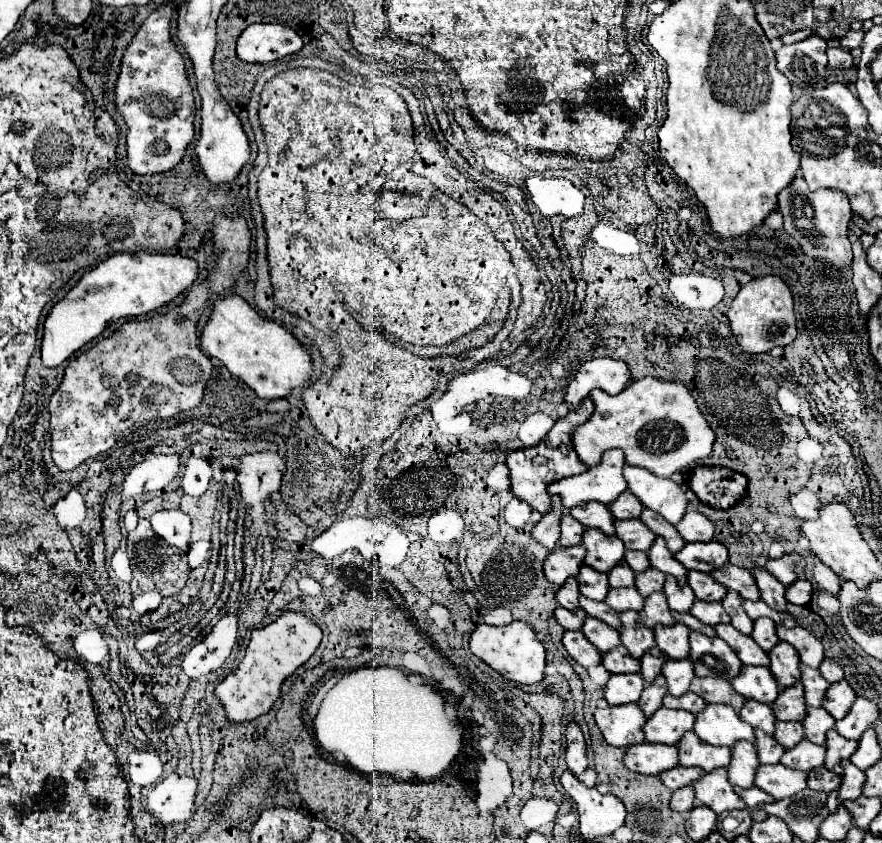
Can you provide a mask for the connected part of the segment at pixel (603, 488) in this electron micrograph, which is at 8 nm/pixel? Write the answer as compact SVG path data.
M606 450L600 458L600 464L588 468L582 474L556 480L548 486L548 494L558 494L562 498L564 508L574 508L584 502L596 500L602 504L610 504L626 490L624 476L624 452Z

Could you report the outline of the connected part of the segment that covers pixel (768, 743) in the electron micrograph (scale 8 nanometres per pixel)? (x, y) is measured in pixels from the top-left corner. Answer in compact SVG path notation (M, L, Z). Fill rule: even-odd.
M760 728L754 730L754 736L756 736L756 752L760 764L780 762L780 756L786 752L786 748L776 744L776 740L772 740L772 736L768 736L766 732L760 732Z

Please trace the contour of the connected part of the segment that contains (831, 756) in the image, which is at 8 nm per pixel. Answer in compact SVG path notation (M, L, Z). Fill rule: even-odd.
M828 730L826 732L826 760L824 760L824 766L840 776L842 774L840 772L840 760L850 758L852 752L856 752L856 748L858 748L858 742L842 738L836 730Z

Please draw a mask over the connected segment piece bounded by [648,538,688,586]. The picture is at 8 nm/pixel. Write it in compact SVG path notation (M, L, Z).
M660 538L654 540L652 548L648 550L648 558L650 558L650 566L652 568L656 568L656 570L660 570L664 574L674 576L680 586L686 584L686 572L688 570L678 560L672 560L672 554L668 552L664 540L660 540Z

